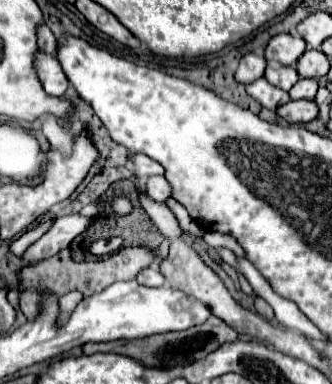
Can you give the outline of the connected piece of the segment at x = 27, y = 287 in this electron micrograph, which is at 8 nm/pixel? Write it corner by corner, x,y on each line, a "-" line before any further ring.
123,247
117,253
113,253
107,259
99,261
77,262
71,256
70,248
59,251
57,255
41,261
39,265
27,266
19,273
20,282
17,285
19,291
20,309
27,315
27,319
37,317
39,313
40,291
44,288
54,292
58,297
69,293
69,291
79,291
83,297
95,295
103,291
107,285
115,281
131,281
143,267
149,267
155,261
153,251
145,247

